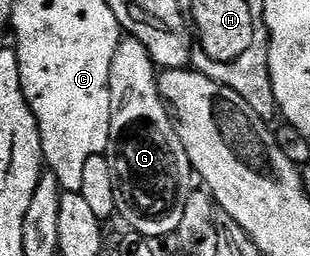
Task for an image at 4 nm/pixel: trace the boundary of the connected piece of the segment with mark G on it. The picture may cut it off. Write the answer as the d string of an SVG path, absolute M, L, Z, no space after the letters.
M126 36L119 43L119 47L115 51L115 59L111 61L111 75L109 76L109 90L111 91L111 135L109 136L109 166L113 172L113 182L115 183L115 203L117 204L117 213L119 217L129 224L128 228L134 233L142 233L143 236L150 239L158 239L157 237L165 237L176 234L179 222L183 220L183 207L187 207L187 199L195 191L195 174L193 164L187 159L187 151L183 151L183 143L177 134L177 126L174 118L171 116L170 110L165 104L165 100L161 98L161 92L157 86L159 70L154 65L151 55L147 51L147 47L143 47L143 43L139 43L139 39Z

